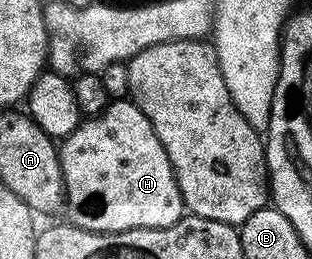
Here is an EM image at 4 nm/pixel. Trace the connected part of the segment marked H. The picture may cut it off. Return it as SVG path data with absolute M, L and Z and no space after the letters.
M114 99L105 107L103 114L82 119L76 130L60 141L59 155L61 157L61 174L65 183L65 207L63 212L64 215L69 215L66 216L68 223L72 224L74 228L82 228L84 232L126 232L136 228L166 228L174 224L176 220L180 220L186 211L177 179L173 173L173 167L167 158L167 150L163 150L163 142L159 142L155 130L151 130L151 122L147 122L147 114L143 114L143 110L139 110L139 106L133 103L132 99Z

